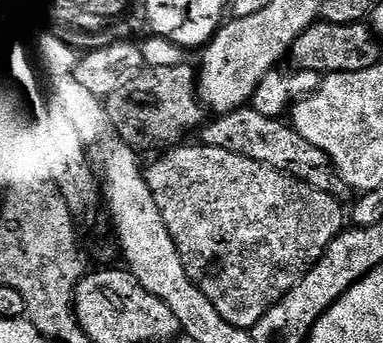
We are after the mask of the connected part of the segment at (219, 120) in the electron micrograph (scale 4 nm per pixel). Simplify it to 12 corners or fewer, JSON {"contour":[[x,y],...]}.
{"contour":[[252,108],[201,127],[215,146],[339,200],[330,157],[289,121]]}

